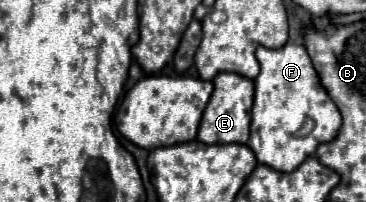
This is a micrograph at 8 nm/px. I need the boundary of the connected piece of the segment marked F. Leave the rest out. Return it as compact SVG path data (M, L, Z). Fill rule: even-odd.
M286 44L278 50L270 50L260 46L256 50L256 58L260 62L260 74L254 80L256 94L252 106L252 126L250 137L252 144L246 146L254 152L256 160L264 166L270 166L278 172L292 172L298 168L308 156L312 156L318 144L334 140L338 136L342 118L336 104L330 100L326 88L318 80L318 72L312 66L312 60L302 44ZM304 118L312 118L316 128L306 138L294 136L304 124Z

